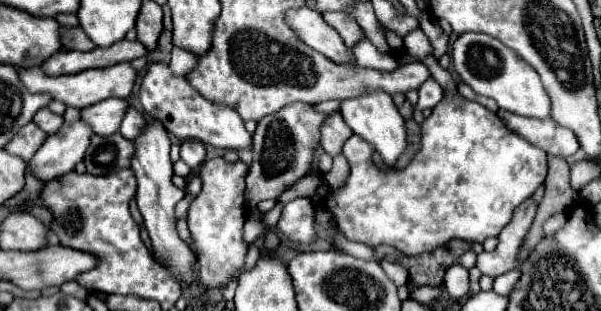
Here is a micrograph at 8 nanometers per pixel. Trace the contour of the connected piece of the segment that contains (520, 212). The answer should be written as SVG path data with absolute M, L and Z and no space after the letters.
M524 200L516 210L514 210L514 216L512 220L506 224L506 228L500 232L498 236L498 246L496 250L492 252L482 252L478 254L478 260L476 260L476 268L482 272L482 274L488 274L492 278L500 276L500 274L506 274L514 268L520 266L518 262L518 252L520 252L520 246L524 244L524 238L534 222L534 216L536 216L536 202L534 200Z

